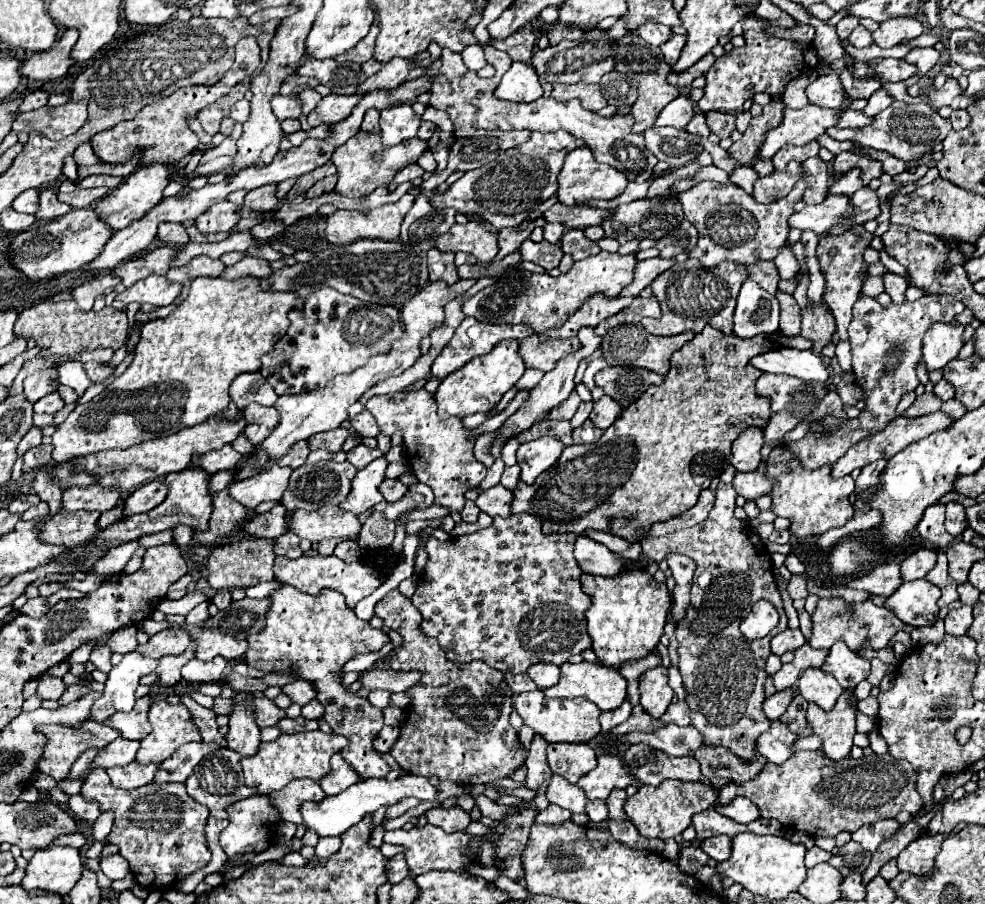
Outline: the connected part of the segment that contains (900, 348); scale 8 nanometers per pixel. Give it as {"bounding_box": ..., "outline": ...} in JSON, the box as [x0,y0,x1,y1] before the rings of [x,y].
{"bounding_box":[784,294,966,468],"outline":[[[928,294],[916,302],[890,304],[882,308],[874,298],[860,298],[852,308],[852,322],[848,326],[848,336],[852,344],[852,370],[858,386],[864,390],[864,410],[856,418],[840,420],[836,416],[824,416],[820,424],[824,432],[808,432],[804,438],[796,442],[786,442],[784,448],[796,454],[804,468],[820,468],[824,464],[836,462],[850,446],[860,442],[864,436],[878,432],[894,420],[896,406],[900,398],[912,390],[916,390],[918,376],[916,366],[922,362],[922,336],[936,322],[950,322],[960,314],[966,306],[952,296],[936,296]]]}

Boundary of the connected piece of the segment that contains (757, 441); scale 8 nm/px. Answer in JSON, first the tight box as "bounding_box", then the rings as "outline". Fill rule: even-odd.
{"bounding_box":[732,428,764,472],"outline":[[[748,428],[736,438],[732,444],[732,466],[738,472],[752,472],[754,466],[760,464],[760,448],[764,446],[762,430],[760,428]]]}

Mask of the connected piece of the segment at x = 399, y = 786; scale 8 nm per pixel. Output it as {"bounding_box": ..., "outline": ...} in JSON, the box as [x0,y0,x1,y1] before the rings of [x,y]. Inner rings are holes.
{"bounding_box":[300,774,438,838],"outline":[[[408,774],[408,776],[398,778],[394,782],[388,782],[384,778],[378,778],[378,780],[372,778],[372,780],[362,780],[358,784],[352,784],[350,788],[346,788],[340,794],[326,796],[322,802],[304,802],[300,806],[300,814],[304,818],[306,830],[316,832],[320,838],[324,838],[324,836],[340,836],[344,830],[348,830],[350,826],[358,824],[364,814],[376,812],[384,804],[392,806],[392,804],[400,802],[406,796],[414,796],[414,798],[420,798],[420,800],[436,800],[438,798],[438,788],[434,788],[428,782],[428,778],[414,776],[414,774]]]}

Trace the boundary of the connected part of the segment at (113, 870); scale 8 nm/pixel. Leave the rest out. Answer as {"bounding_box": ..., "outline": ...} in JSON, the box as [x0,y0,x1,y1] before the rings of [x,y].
{"bounding_box":[100,854,130,880],"outline":[[[120,854],[102,858],[102,860],[100,860],[100,868],[102,868],[102,872],[104,872],[110,880],[120,880],[120,878],[124,878],[124,876],[130,874],[128,862],[126,862]]]}

